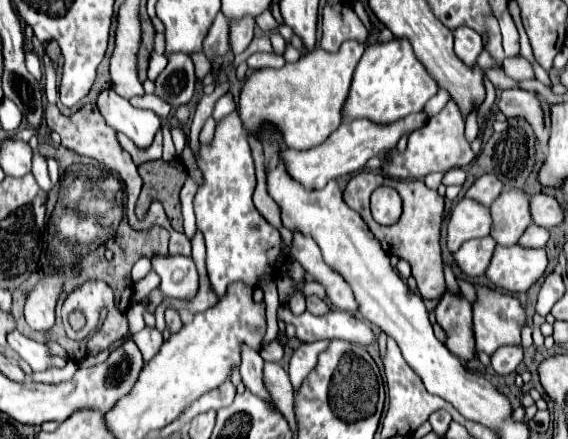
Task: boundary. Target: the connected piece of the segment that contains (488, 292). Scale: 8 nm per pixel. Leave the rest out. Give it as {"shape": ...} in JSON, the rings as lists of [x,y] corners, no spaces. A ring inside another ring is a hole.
{"shape":[[[474,285],[476,289],[476,301],[472,303],[472,319],[474,319],[474,341],[476,341],[476,353],[474,359],[478,359],[478,353],[492,355],[502,345],[518,345],[522,327],[526,325],[526,309],[524,305],[506,293],[500,293],[496,289]]]}

